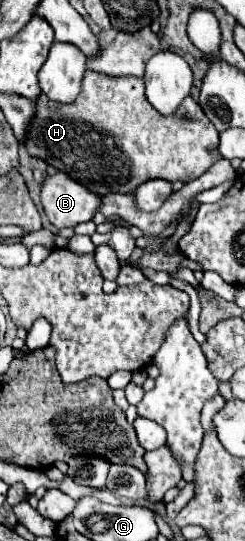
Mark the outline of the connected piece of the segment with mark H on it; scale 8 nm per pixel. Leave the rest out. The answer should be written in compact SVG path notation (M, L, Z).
M87 71L77 101L55 103L41 93L35 105L35 115L31 117L23 143L27 153L45 161L57 171L67 173L71 179L77 179L77 183L85 185L91 193L97 195L135 191L149 179L165 179L171 183L179 179L191 181L203 175L215 163L215 159L221 157L217 151L219 133L215 131L213 123L207 119L199 103L187 97L183 101L183 107L179 107L175 115L159 115L151 107L151 103L147 103L143 79L137 77L107 77L97 71Z

